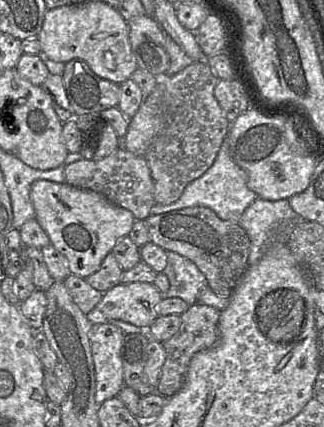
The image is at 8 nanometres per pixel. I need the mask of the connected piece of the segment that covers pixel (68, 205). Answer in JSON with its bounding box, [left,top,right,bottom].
[30,180,135,278]

